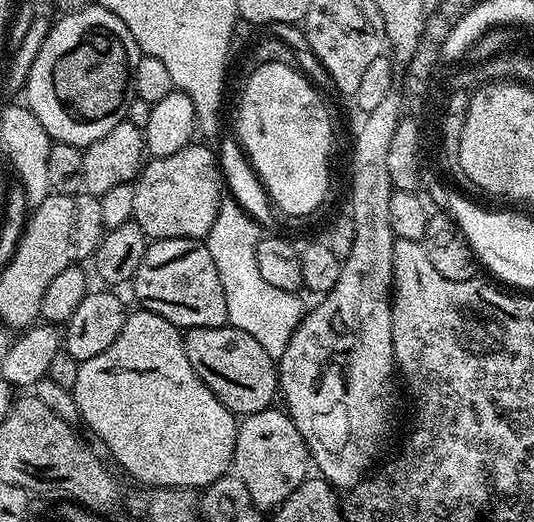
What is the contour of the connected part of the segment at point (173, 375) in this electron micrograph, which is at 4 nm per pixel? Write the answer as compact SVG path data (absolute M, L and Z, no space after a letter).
M136 309L122 325L122 333L114 337L110 349L102 349L98 357L80 364L78 381L70 389L79 418L104 442L104 447L140 483L152 489L173 487L209 487L216 479L229 474L236 448L237 416L210 393L210 389L194 373L190 357L186 357L184 336L166 317L153 311Z

